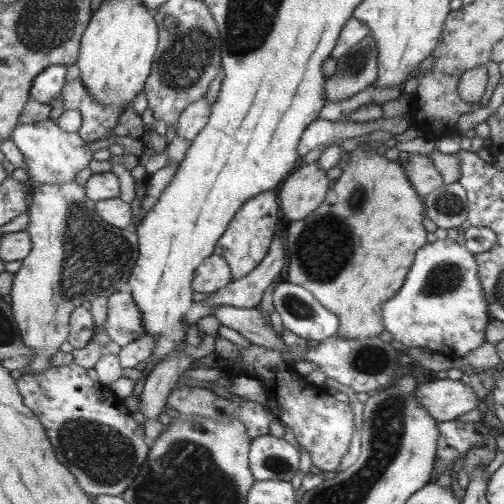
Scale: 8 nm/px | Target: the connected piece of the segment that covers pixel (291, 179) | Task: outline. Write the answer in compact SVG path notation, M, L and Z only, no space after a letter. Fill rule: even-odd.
M315 162L303 164L290 174L283 182L279 194L284 221L299 221L314 212L326 199L332 183L327 172Z

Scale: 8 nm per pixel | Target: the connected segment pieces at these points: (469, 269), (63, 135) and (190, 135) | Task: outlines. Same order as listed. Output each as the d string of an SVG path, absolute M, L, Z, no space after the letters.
M451 239L429 242L415 254L404 284L396 296L382 306L385 337L398 340L404 351L409 348L429 348L440 354L464 357L486 342L486 329L491 317L488 314L483 286L479 279L479 268L475 256Z
M53 117L46 121L18 125L14 128L10 138L23 154L33 185L70 183L76 179L80 170L90 165L93 159L94 151L90 149L89 143L82 140L77 133L64 132L53 121Z
M206 95L191 102L179 116L177 136L193 141L206 126L211 115L212 105Z

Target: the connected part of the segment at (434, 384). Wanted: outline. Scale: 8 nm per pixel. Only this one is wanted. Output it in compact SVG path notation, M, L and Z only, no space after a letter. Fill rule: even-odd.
M439 378L428 383L420 384L415 399L427 408L427 411L438 421L446 422L457 419L461 414L472 412L474 408L482 407L472 386L464 384L459 380Z

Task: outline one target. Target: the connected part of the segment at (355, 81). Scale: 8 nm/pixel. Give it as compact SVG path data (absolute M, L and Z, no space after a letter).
M368 35L337 59L337 73L325 82L327 102L346 100L375 84L379 77L378 55L379 48Z

